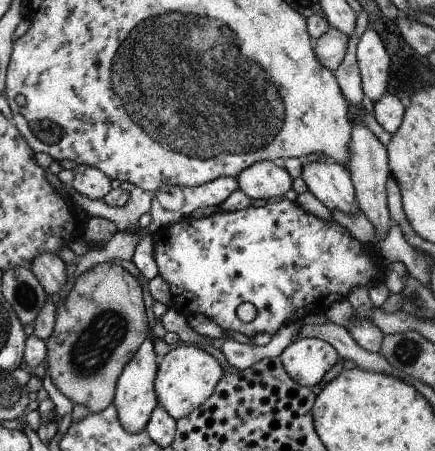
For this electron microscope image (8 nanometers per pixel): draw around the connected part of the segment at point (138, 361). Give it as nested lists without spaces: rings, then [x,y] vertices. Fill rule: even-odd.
[[[147,338],[134,353],[117,380],[113,402],[122,426],[131,433],[145,429],[152,411],[160,405],[155,391],[158,367],[159,357],[154,353],[154,345],[150,338]]]

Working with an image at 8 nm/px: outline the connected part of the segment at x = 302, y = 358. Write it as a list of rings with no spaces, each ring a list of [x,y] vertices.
[[[316,337],[295,340],[279,355],[293,381],[310,387],[320,384],[340,357],[334,345]]]

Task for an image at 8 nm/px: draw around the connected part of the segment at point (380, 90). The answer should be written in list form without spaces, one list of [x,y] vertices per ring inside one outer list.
[[[362,29],[356,46],[364,94],[374,103],[386,93],[390,56],[376,29]]]

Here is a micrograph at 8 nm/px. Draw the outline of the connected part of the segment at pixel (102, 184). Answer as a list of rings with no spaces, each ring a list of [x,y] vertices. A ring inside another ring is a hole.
[[[82,164],[76,165],[72,169],[74,179],[72,186],[76,192],[90,198],[98,200],[112,190],[111,178],[108,178],[101,170]]]

